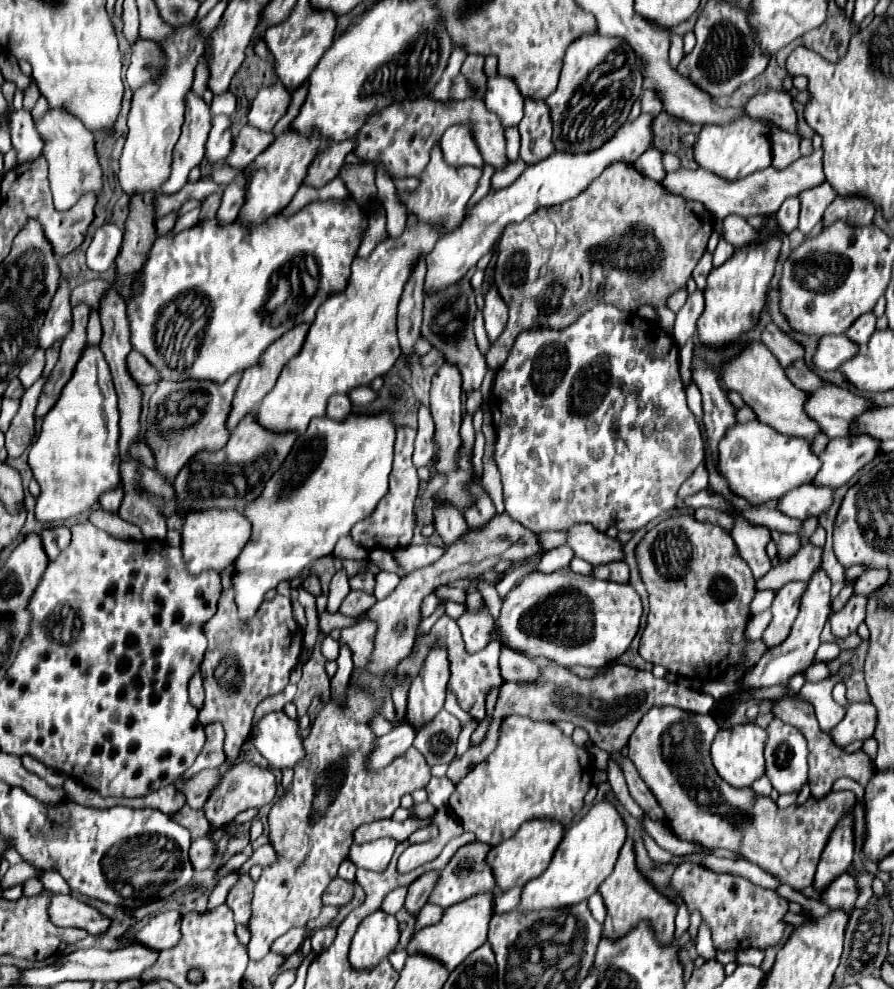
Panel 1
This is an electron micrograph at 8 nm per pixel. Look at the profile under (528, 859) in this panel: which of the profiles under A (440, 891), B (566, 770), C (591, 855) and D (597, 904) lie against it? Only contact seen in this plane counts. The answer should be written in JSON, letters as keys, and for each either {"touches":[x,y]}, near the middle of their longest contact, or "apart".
{"A":{"touches":[491,868]},"B":{"touches":[531,819]},"C":{"touches":[550,860]},"D":"apart"}

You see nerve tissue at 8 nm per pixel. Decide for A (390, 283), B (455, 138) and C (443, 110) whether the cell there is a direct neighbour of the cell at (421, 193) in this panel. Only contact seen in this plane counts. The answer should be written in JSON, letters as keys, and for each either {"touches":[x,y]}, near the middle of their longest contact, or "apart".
{"A":{"touches":[426,221]},"B":{"touches":[455,165]},"C":{"touches":[428,160]}}

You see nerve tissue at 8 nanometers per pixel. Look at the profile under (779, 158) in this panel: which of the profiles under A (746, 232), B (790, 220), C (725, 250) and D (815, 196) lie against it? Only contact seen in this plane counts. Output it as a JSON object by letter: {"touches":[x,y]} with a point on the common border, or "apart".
{"A":"apart","B":"apart","C":"apart","D":"apart"}

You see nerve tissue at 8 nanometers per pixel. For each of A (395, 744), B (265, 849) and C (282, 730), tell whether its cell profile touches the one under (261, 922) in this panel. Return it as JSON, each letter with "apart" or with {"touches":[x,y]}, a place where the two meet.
{"A":{"touches":[389,763]},"B":{"touches":[272,847]},"C":{"touches":[303,754]}}

